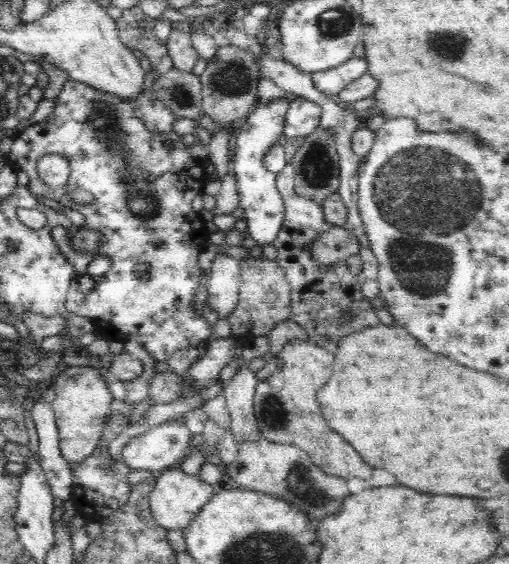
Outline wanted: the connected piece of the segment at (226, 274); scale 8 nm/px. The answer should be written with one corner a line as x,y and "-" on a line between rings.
218,253
214,260
209,273
208,296
206,303
210,305
212,311
218,313
218,318
228,317
234,310
236,303
239,301
239,286
240,286
240,263
236,258
228,254

